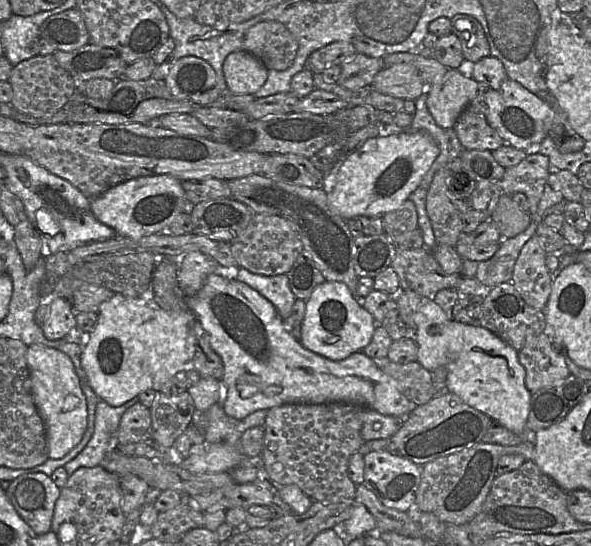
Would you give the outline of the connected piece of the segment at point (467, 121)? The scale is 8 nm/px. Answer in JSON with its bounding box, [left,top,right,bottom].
[454,84,505,151]

